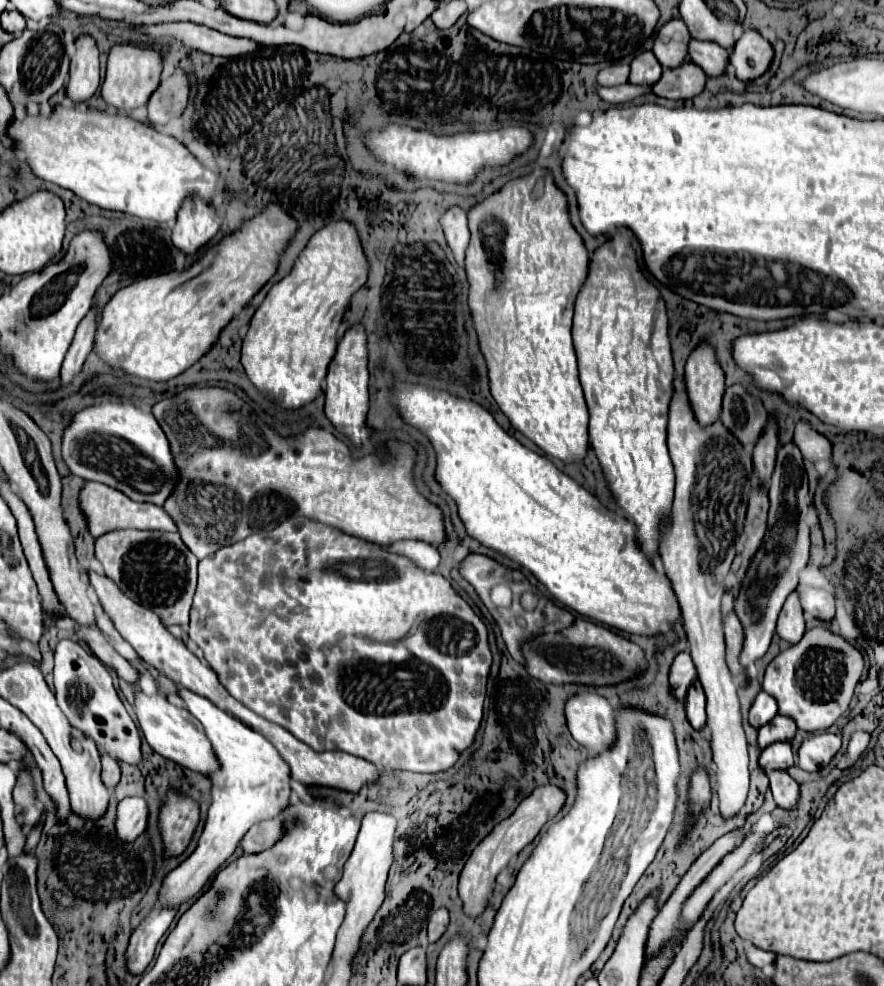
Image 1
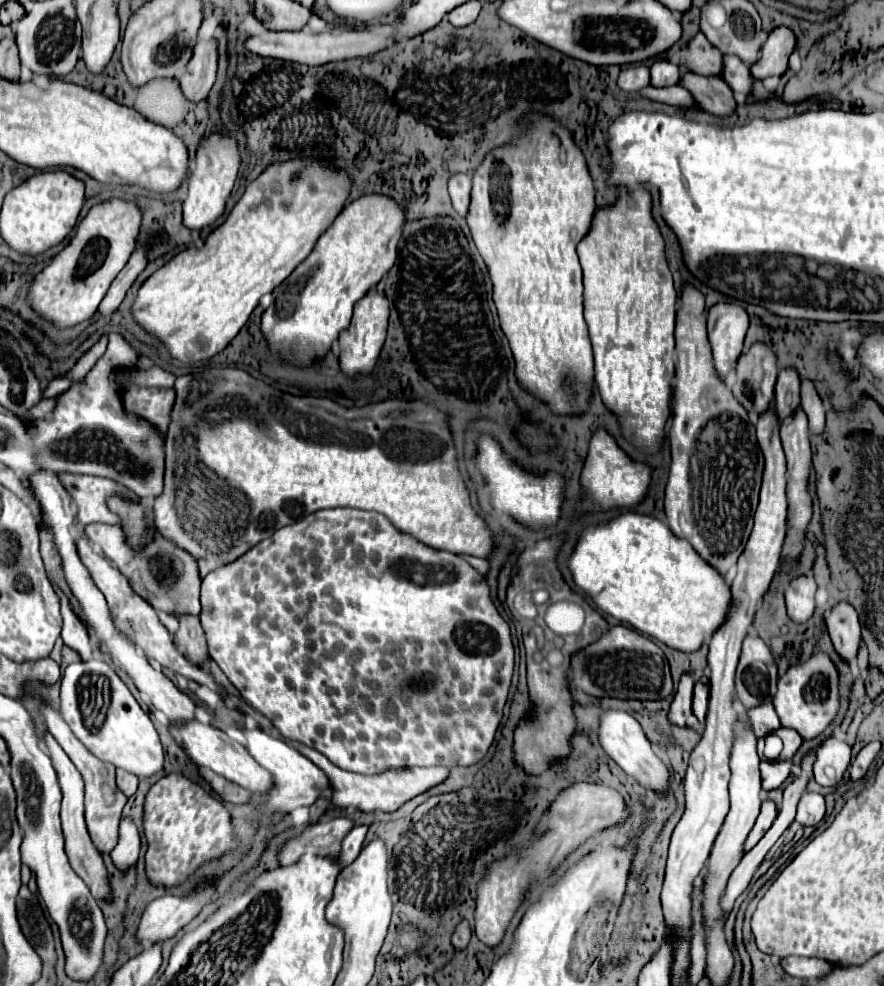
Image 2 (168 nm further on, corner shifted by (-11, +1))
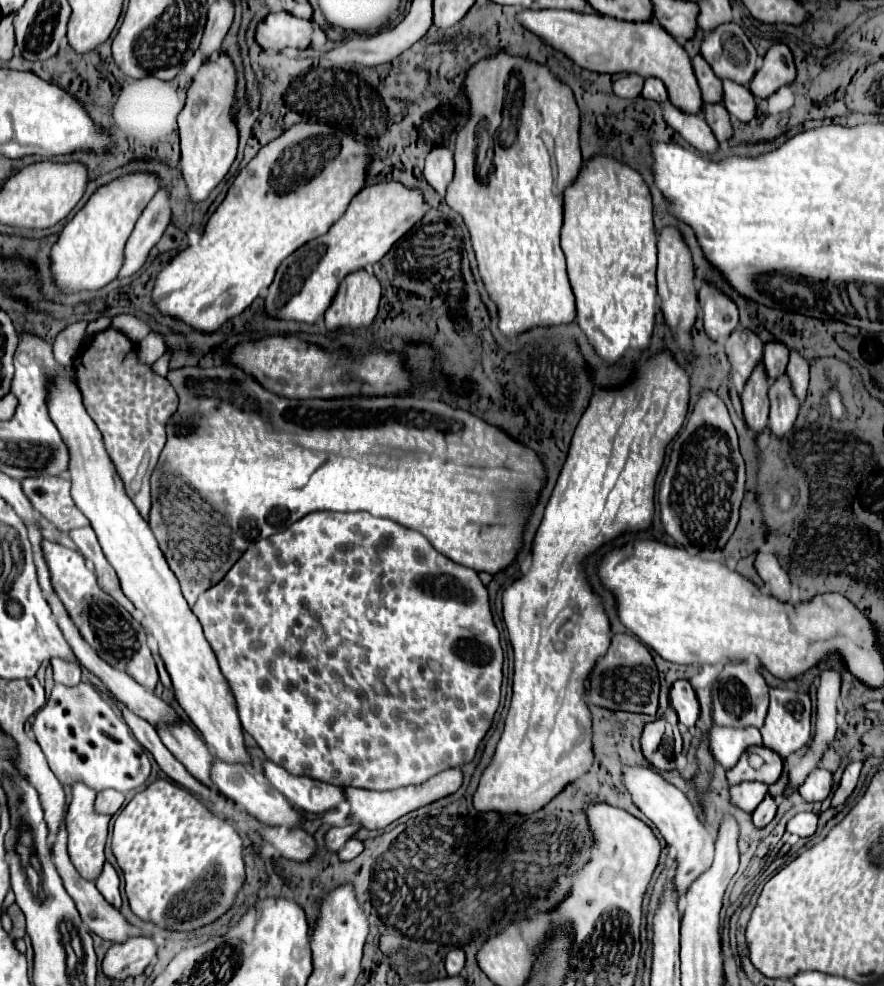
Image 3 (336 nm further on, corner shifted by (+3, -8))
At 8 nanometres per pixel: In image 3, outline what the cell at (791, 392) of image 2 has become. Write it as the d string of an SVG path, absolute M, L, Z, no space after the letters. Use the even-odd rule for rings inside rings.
M768 343L764 347L764 369L770 381L778 379L780 375L786 373L786 365L788 365L788 349L782 343Z

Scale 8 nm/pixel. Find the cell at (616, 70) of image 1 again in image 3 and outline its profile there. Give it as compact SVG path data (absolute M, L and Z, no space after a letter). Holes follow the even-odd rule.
M624 75L624 77L620 77L620 79L614 81L612 91L614 91L614 95L618 95L618 97L634 99L634 97L640 95L642 85L644 85L644 77L640 77L640 75Z

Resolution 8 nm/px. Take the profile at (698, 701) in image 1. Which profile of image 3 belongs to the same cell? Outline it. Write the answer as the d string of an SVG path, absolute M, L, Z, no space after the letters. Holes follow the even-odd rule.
M684 679L676 681L670 689L670 697L672 697L672 707L676 709L680 723L686 725L688 729L694 727L698 719L698 699L692 685Z

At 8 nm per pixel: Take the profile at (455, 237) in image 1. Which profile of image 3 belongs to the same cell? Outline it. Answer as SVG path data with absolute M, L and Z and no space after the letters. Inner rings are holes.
M434 149L432 155L426 157L426 169L424 169L424 177L428 181L428 185L434 187L434 191L444 197L448 185L454 179L454 159L452 159L452 151L444 149Z

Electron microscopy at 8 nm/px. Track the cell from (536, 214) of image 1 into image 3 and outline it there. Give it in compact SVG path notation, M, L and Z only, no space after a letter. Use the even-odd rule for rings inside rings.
M504 53L476 63L468 71L464 87L472 103L472 115L456 139L456 173L446 191L446 203L462 215L468 227L480 277L498 309L498 329L506 339L516 339L536 327L568 325L574 321L576 309L560 249L560 231L564 223L564 191L582 169L578 145L580 113L574 95L546 67ZM542 133L554 137L552 155L540 139Z

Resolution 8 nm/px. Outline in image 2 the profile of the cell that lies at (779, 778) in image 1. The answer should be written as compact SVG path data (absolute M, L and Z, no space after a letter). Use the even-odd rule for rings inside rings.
M806 792L800 798L798 804L798 814L796 814L796 822L804 824L804 826L814 826L818 824L826 814L826 804L824 804L824 796L814 794L814 792Z

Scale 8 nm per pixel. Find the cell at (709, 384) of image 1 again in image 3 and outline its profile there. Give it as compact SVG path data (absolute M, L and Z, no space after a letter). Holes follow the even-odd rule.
M702 285L700 293L700 307L704 313L704 331L710 341L726 339L738 325L738 309L736 305L722 293L718 293L712 285Z

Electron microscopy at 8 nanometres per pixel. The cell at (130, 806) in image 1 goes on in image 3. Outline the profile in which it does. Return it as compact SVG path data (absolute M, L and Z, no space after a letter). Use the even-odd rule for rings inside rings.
M104 863L104 869L102 869L102 873L98 875L98 879L96 879L96 887L98 887L98 891L104 895L104 899L110 903L110 905L114 905L116 909L122 905L122 899L120 899L120 891L118 891L118 887L120 887L120 879L118 879L118 873L116 873L116 869L112 867L112 863Z

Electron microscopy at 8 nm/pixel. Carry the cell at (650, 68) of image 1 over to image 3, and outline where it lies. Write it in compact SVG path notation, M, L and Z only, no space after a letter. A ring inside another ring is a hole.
M656 77L646 79L644 89L642 89L642 97L644 97L644 99L652 99L652 101L656 101L656 103L662 103L662 101L668 99L664 83L662 83L660 79L656 79Z

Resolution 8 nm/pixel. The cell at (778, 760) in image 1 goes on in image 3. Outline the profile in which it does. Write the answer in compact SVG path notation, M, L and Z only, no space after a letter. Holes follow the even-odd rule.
M744 781L730 787L732 803L748 813L756 809L756 805L766 797L766 793L768 793L768 785L760 781Z

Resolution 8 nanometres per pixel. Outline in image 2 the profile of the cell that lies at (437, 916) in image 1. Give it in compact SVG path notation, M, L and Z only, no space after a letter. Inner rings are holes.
M460 922L452 936L452 944L456 950L466 950L468 942L470 942L470 926L468 926L468 922Z

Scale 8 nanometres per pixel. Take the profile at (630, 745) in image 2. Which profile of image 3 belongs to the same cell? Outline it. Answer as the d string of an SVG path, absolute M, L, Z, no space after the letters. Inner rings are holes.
M622 765L622 783L630 793L634 805L658 827L666 843L674 849L678 869L676 869L676 887L678 893L684 895L688 885L710 867L714 853L714 839L708 835L702 821L696 817L696 811L688 797L676 789L672 783L662 779L654 769L640 765Z

